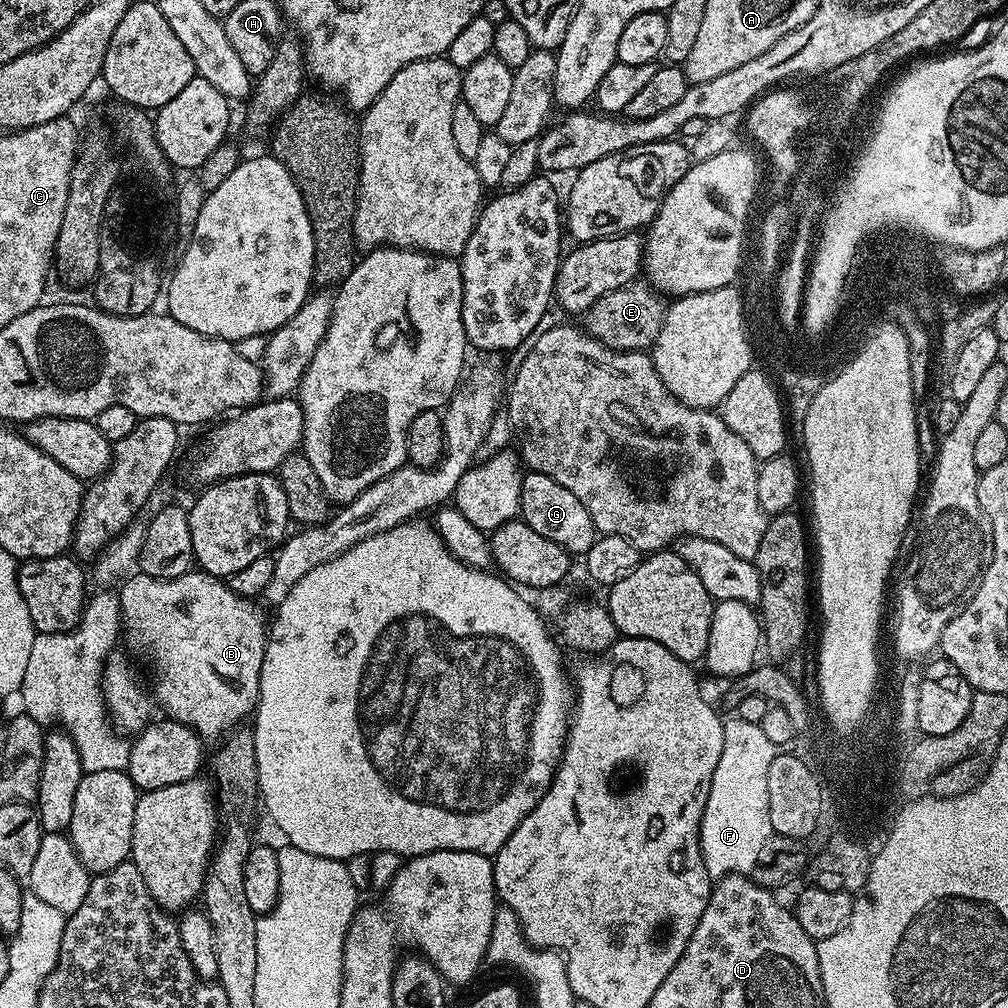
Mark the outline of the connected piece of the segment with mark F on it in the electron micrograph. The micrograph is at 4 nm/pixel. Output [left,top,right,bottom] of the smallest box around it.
[700,715,778,882]

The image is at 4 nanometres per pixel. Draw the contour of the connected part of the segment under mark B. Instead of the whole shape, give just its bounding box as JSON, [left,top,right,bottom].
[118,570,268,742]

